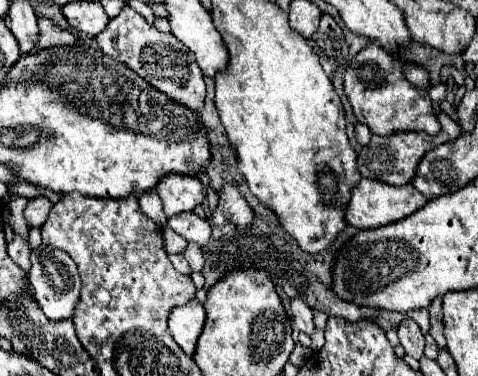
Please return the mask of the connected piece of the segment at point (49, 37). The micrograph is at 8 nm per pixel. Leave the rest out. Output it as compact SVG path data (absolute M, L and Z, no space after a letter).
M37 18L39 24L39 36L37 36L37 48L49 48L49 46L69 46L75 44L75 36L69 30L63 30L55 20L51 18Z

